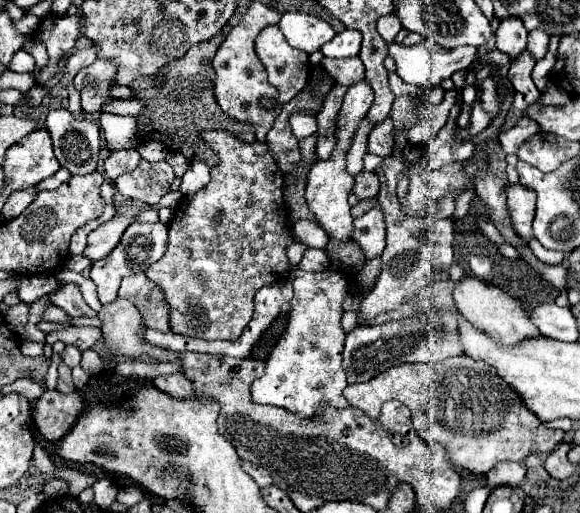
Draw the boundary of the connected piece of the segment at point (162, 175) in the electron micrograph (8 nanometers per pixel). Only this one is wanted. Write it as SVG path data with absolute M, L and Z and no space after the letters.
M141 159L139 167L133 169L131 173L117 177L115 185L123 197L157 205L159 199L169 191L173 179L175 179L175 171L167 161L149 163Z

